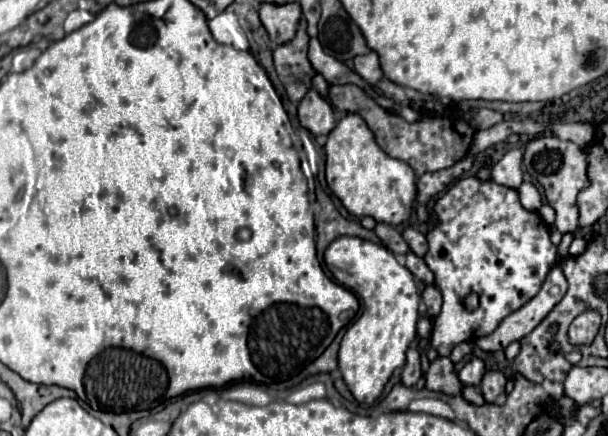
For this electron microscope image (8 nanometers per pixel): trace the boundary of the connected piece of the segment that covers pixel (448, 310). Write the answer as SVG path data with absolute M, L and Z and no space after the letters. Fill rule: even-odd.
M468 176L448 188L434 204L434 226L426 234L430 250L424 260L434 272L434 284L444 296L442 312L434 318L434 328L430 342L440 356L450 356L452 348L464 340L474 340L488 336L494 328L514 310L524 306L532 296L538 294L550 266L556 260L556 246L550 240L548 226L538 212L528 212L522 208L518 192L496 184L494 180L480 180L478 176ZM468 294L478 294L478 308L468 310L464 298Z

